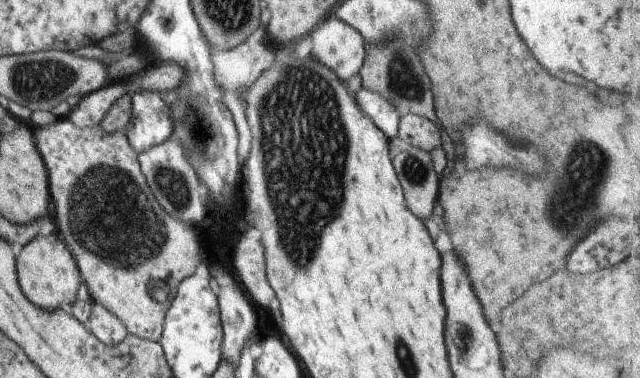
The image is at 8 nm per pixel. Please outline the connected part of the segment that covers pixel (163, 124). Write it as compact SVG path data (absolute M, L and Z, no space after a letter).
M161 91L131 93L132 118L125 128L129 145L138 153L149 151L172 137L171 107Z

